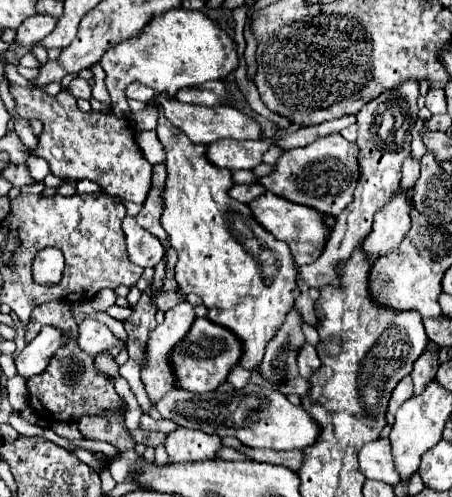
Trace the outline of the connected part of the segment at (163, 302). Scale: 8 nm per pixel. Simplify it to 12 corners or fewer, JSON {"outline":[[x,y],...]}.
{"outline":[[158,292],[158,310],[168,310],[184,302],[182,292]]}

